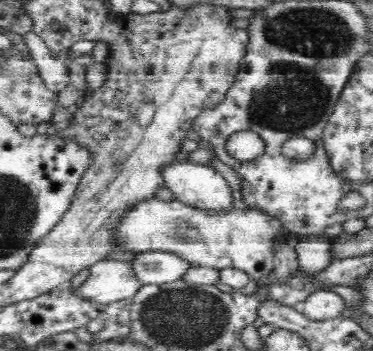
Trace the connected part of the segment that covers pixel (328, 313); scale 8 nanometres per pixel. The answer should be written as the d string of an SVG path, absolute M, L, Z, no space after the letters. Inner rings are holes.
M324 289L310 294L299 308L306 316L322 320L339 317L347 306L344 297L336 290Z

